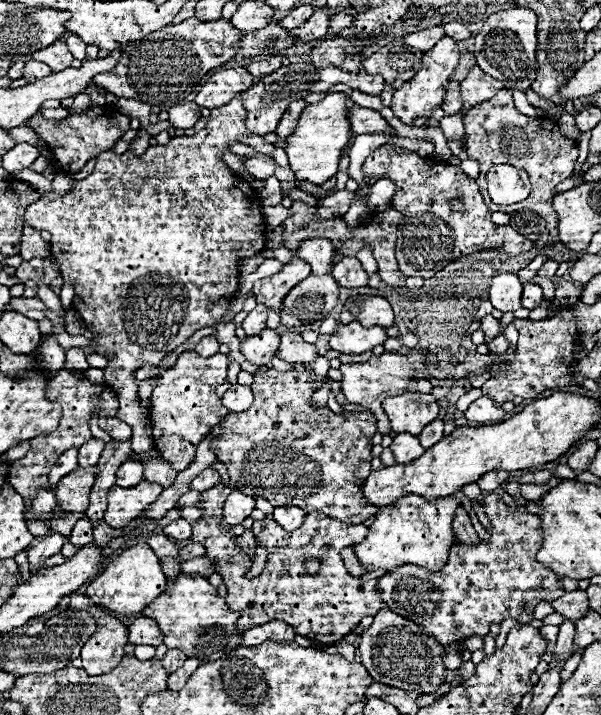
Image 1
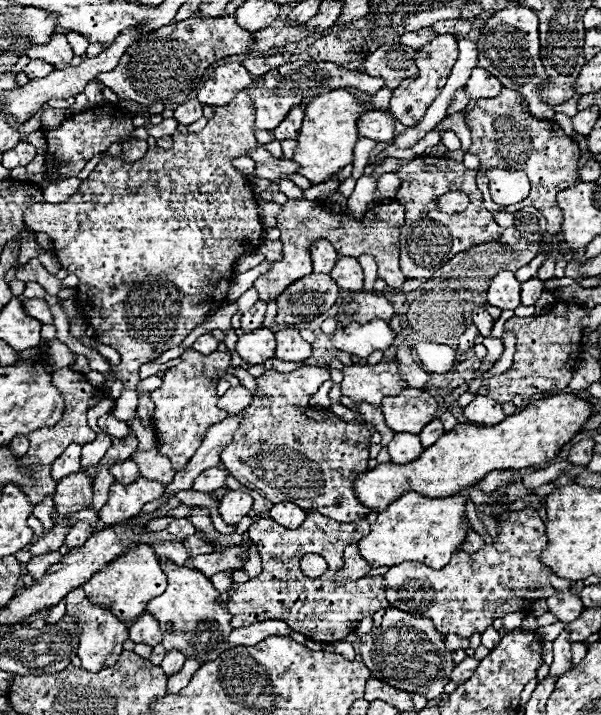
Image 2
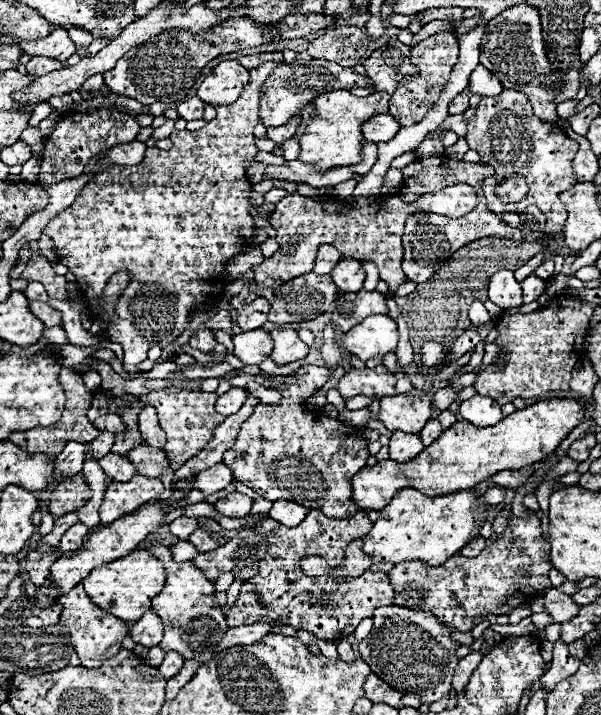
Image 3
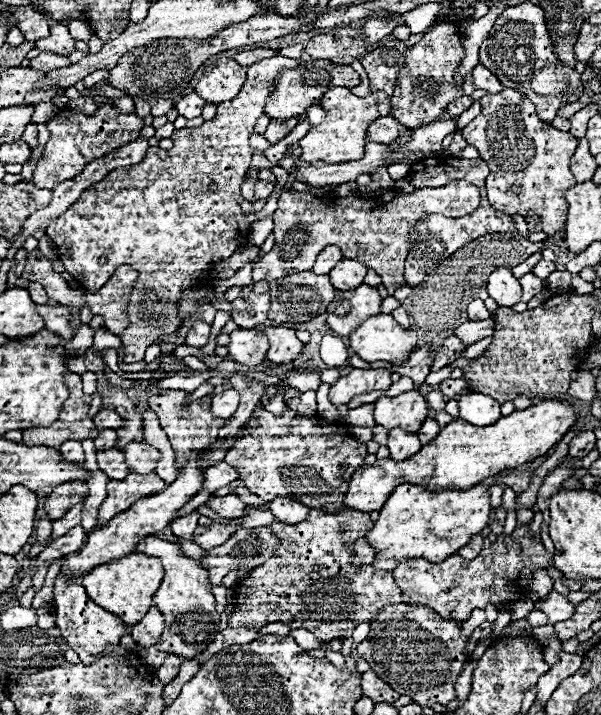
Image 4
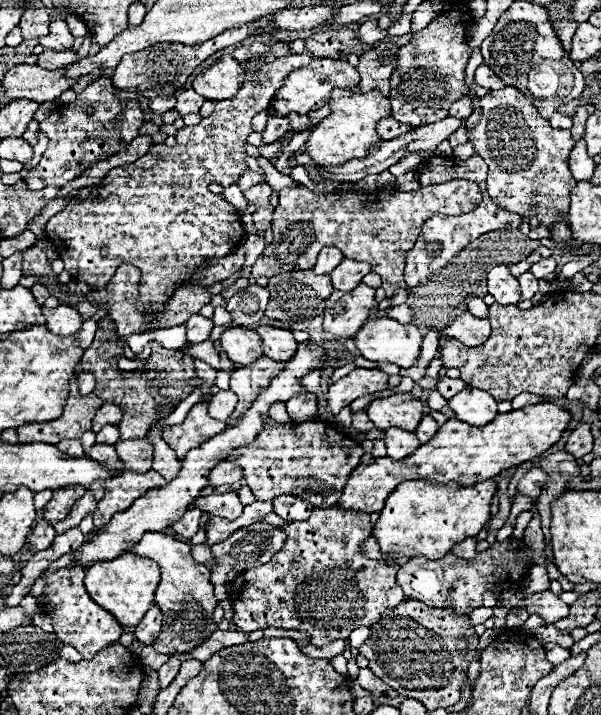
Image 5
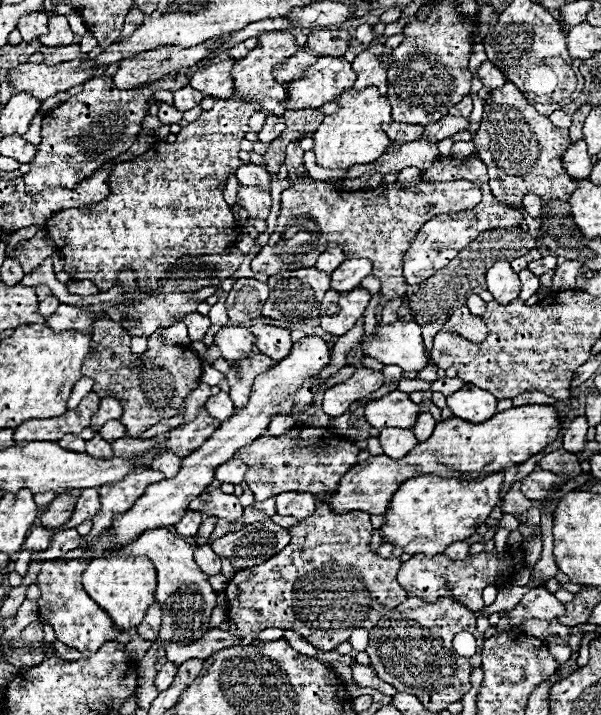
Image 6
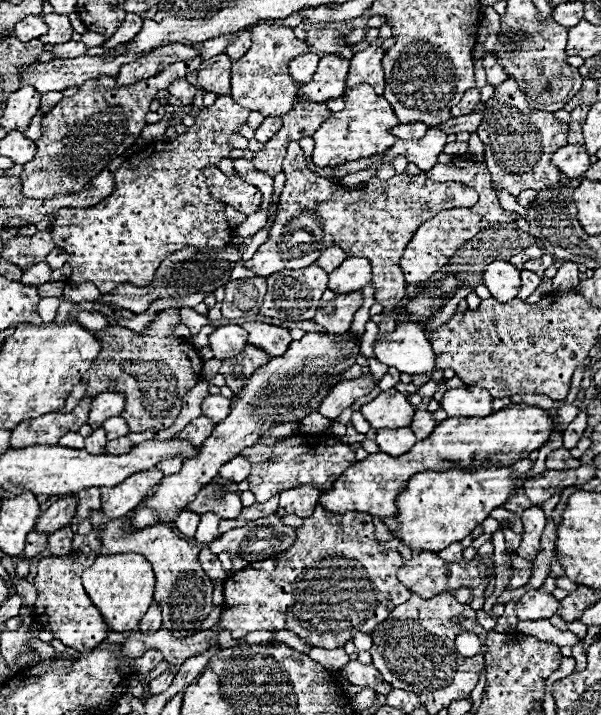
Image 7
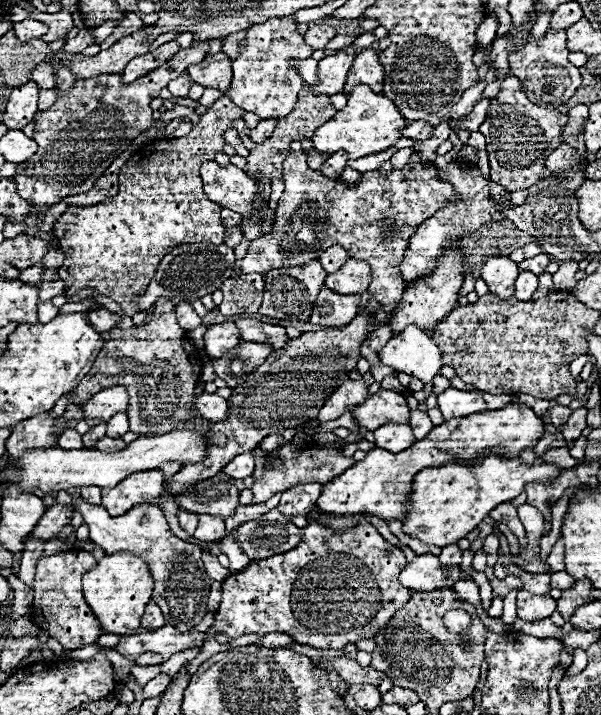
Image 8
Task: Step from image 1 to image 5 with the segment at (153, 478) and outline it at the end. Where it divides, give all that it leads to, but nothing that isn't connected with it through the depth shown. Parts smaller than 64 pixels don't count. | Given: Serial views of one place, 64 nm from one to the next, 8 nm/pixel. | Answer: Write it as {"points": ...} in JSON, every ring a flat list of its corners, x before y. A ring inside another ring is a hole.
{"points":[[148,438,142,440,122,440,116,444,116,452,126,464,128,470,134,470,138,474,144,474,150,470,154,460,154,448,148,442]]}

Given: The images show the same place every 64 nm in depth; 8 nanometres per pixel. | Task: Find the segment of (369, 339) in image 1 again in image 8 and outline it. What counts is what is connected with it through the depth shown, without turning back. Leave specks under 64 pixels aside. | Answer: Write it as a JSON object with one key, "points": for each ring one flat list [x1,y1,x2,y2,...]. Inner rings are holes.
{"points":[[406,326,400,334,394,334,378,356,384,366,420,378,424,384,432,382,442,368,438,346,418,326]]}

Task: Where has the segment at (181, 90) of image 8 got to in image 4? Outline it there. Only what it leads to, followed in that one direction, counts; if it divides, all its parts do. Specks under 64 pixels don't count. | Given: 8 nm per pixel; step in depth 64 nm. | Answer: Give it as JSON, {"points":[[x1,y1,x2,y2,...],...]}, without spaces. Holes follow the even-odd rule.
{"points":[[186,94,180,102,176,102,176,110,180,116,184,116,186,120,192,120,192,118,200,118,202,116,202,108,204,108,206,100,202,100,198,94]]}

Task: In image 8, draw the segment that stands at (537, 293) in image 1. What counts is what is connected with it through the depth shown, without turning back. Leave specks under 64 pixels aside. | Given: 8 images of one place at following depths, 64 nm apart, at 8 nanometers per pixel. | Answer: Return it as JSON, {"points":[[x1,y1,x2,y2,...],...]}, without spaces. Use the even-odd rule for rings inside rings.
{"points":[[522,270,518,274,518,280,516,280,516,298,518,300,530,300,530,296,534,294,534,290,538,288,538,276,532,274,532,272,526,272]]}

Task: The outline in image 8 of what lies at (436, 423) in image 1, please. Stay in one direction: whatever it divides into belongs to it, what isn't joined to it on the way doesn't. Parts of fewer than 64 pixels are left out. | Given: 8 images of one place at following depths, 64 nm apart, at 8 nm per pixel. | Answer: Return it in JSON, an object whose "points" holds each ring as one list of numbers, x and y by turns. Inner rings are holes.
{"points":[[414,410,414,412,410,414,410,426,412,426,412,430,414,430,416,440,420,440,422,436,426,436,426,434,434,428,434,424,432,424,430,418,428,418,428,414,422,412,422,410]]}

